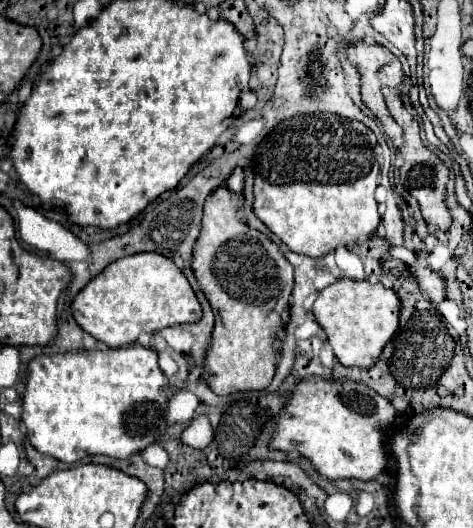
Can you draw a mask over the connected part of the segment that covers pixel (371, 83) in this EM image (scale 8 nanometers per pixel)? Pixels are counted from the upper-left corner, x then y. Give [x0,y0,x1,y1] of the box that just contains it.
[348,40,406,140]

